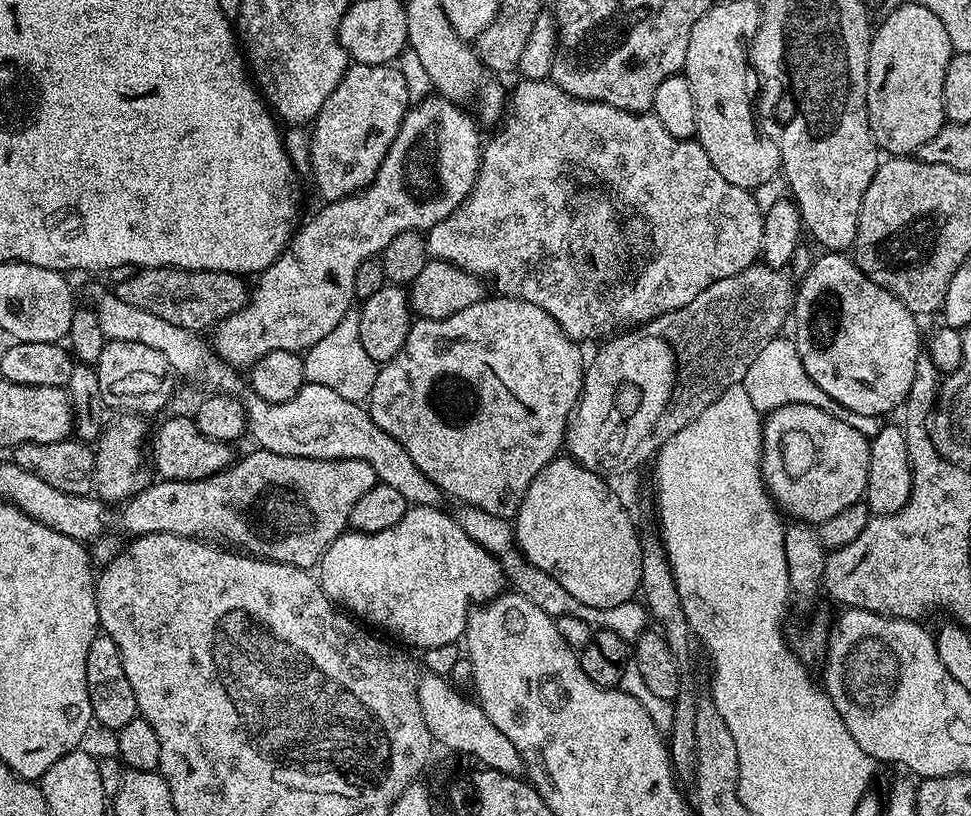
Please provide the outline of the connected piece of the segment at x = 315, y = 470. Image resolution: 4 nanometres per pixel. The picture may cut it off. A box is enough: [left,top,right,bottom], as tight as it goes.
[119,450,378,570]

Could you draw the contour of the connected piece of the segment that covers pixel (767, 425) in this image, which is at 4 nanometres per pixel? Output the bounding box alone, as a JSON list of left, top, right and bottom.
[760,404,870,526]

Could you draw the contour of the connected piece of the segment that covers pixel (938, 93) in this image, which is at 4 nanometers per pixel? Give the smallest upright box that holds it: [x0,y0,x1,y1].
[868,2,954,157]

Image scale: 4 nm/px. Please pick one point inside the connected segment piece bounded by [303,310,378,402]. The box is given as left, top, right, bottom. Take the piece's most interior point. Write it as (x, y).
(339, 362)

